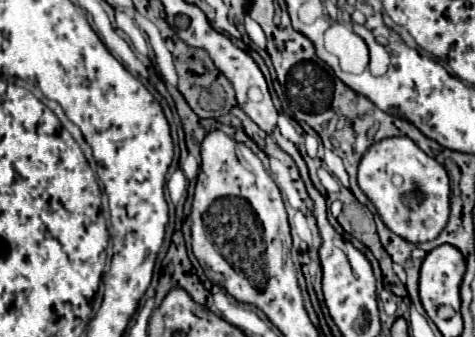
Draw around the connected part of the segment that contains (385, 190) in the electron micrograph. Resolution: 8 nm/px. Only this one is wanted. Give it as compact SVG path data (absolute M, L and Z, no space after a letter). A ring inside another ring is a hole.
M406 136L384 138L366 150L358 166L358 186L376 206L382 222L408 242L432 240L448 222L448 172Z

